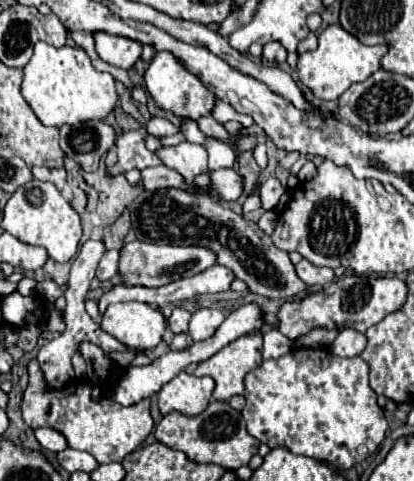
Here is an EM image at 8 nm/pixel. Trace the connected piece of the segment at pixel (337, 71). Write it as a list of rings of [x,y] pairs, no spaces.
[[[330,25],[318,35],[318,49],[312,53],[302,53],[298,57],[298,79],[304,87],[308,87],[314,93],[314,97],[324,101],[338,99],[352,83],[366,81],[374,71],[380,69],[380,59],[386,53],[386,49],[386,45],[362,45],[340,25]]]

